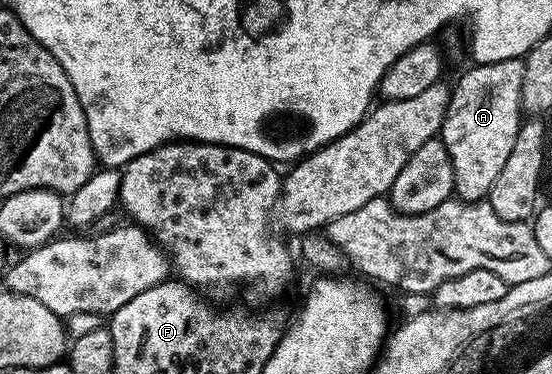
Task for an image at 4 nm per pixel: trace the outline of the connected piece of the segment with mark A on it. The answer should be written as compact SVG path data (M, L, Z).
M510 59L471 65L451 87L441 138L453 165L454 194L468 203L486 200L513 150L513 141L517 141L519 127L525 121L521 81L525 81L523 59Z

